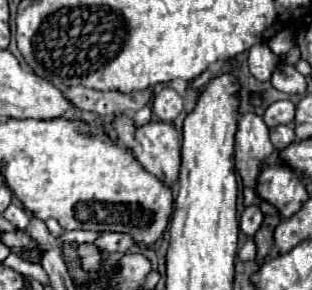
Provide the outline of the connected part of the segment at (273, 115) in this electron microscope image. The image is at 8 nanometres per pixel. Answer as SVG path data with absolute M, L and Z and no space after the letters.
M277 101L273 103L265 115L263 115L263 121L269 125L269 127L275 127L275 125L289 125L291 121L295 119L295 105L291 101Z

